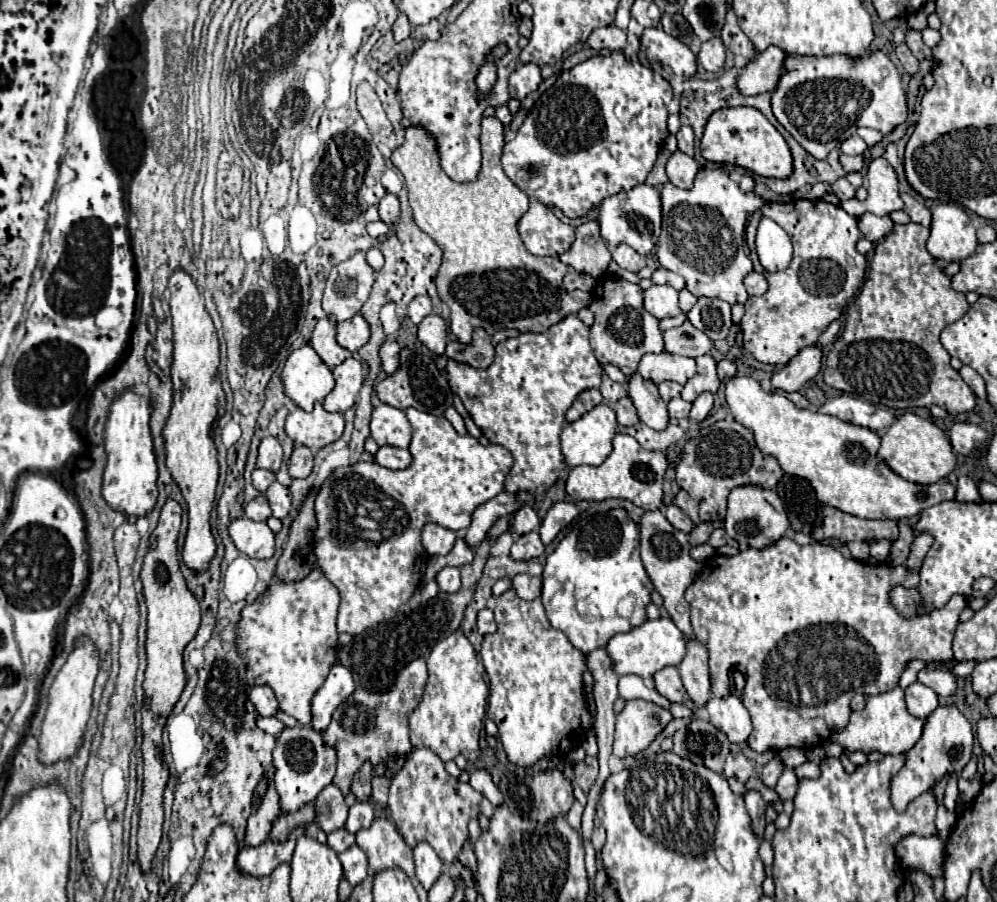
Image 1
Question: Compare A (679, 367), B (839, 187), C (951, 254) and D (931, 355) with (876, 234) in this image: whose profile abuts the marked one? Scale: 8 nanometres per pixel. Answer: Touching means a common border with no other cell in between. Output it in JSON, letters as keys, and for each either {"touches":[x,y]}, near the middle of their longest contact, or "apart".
{"A":"apart","B":"apart","C":"apart","D":{"touches":[887,234]}}

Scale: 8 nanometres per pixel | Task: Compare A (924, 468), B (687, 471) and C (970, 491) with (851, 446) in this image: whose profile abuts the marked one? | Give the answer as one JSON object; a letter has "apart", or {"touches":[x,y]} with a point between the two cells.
{"A":{"touches":[899,474]},"B":{"touches":[756,444]},"C":{"touches":[956,491]}}

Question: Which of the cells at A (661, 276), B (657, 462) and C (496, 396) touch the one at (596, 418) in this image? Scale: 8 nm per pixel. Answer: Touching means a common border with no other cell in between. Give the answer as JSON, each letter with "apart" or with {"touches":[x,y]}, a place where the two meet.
{"A":"apart","B":{"touches":[603,459]},"C":{"touches":[561,447]}}

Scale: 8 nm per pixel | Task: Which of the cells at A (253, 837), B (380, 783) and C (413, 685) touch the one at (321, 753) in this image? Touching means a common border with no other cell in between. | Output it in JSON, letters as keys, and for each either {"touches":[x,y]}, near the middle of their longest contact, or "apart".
{"A":{"touches":[275,789]},"B":"apart","C":{"touches":[335,755]}}

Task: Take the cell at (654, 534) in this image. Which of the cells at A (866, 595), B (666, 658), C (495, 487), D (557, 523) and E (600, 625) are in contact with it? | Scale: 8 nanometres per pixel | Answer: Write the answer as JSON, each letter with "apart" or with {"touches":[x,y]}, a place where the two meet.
{"A":{"touches":[689,603]},"B":{"touches":[676,626]},"C":"apart","D":"apart","E":{"touches":[641,559]}}

